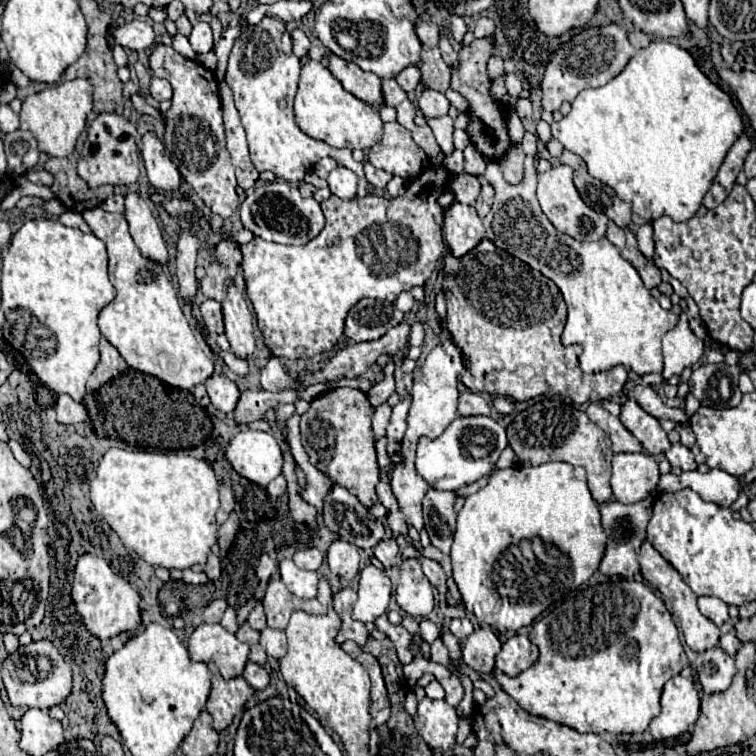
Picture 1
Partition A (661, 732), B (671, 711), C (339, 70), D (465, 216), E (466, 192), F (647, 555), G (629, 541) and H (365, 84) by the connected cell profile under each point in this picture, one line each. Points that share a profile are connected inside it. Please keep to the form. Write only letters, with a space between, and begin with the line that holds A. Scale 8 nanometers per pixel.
A B
C H
D
E
F
G

